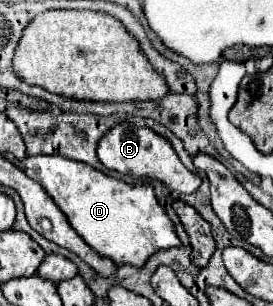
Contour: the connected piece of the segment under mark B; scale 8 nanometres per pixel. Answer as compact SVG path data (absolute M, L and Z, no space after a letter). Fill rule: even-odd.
M118 123L98 141L96 153L98 153L98 159L108 169L114 169L124 175L128 173L128 175L136 175L136 177L142 177L142 175L154 177L178 193L194 193L202 183L200 175L196 175L184 167L184 163L178 159L178 155L174 151L174 147L162 135L154 133L148 127L136 127L132 123Z

